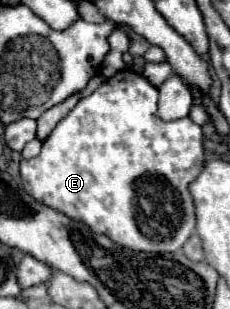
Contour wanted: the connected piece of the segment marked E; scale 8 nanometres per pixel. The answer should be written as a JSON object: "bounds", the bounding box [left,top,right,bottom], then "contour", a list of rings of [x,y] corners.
{"bounds":[22,68,204,254],"contour":[[[130,68],[114,74],[58,122],[36,158],[22,160],[24,190],[38,202],[84,222],[96,234],[106,234],[124,248],[160,254],[180,250],[196,226],[188,184],[204,164],[202,128],[190,118],[164,122],[158,118],[157,110],[158,89],[142,74]]]}

